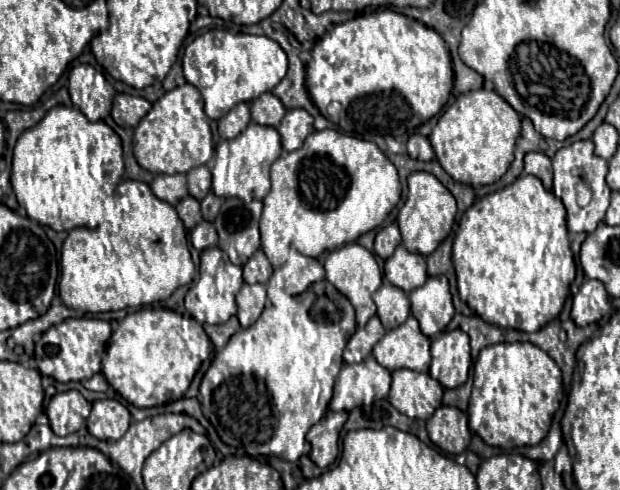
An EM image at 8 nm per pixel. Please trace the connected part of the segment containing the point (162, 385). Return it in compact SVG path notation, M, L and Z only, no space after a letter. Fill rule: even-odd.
M150 308L128 314L118 330L112 332L102 354L102 374L108 384L128 402L138 408L152 408L180 400L198 372L200 364L209 358L212 342L202 324L166 308Z

